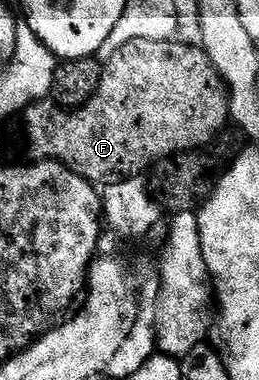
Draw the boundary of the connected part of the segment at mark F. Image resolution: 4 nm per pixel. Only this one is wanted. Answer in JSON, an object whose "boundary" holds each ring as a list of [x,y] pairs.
{"boundary":[[[139,39],[122,45],[122,49],[107,56],[100,87],[82,107],[65,109],[55,102],[41,101],[24,108],[24,139],[32,146],[31,158],[65,163],[89,183],[107,185],[143,176],[149,168],[171,155],[207,147],[224,126],[229,126],[228,89],[203,46],[172,42],[176,41]]]}

